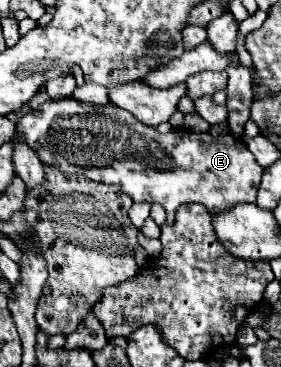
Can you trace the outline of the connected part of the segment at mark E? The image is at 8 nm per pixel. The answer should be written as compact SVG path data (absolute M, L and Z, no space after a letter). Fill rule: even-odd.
M49 100L35 112L27 112L17 122L17 134L21 134L31 148L39 154L39 160L59 168L63 174L83 174L89 180L103 184L117 184L133 198L133 202L157 202L167 210L167 224L175 222L175 212L181 204L199 202L209 212L227 210L239 202L255 202L263 168L257 164L243 140L225 134L195 134L191 130L175 128L169 134L159 134L155 128L139 124L129 112L115 108L113 104L91 106L77 100Z

